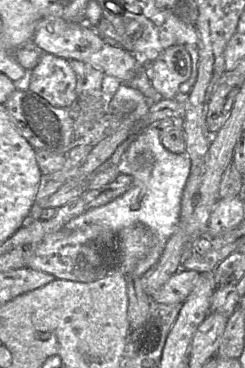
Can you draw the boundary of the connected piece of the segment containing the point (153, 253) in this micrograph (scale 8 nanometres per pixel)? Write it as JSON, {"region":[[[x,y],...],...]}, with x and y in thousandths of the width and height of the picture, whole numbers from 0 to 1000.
{"region":[[[600,345],[531,378],[531,394],[518,410],[502,418],[494,443],[502,470],[527,473],[527,478],[535,476],[543,484],[535,511],[457,549],[408,563],[376,565],[286,598],[257,622],[298,628],[359,609],[396,609],[424,620],[441,620],[478,636],[502,620],[547,609],[567,606],[596,611],[624,628],[633,639],[633,658],[604,690],[559,715],[531,745],[543,753],[576,755],[645,709],[665,688],[682,655],[722,625],[743,527],[776,476],[780,435],[759,410],[747,416],[706,416],[682,408],[657,386],[649,353],[637,345]]]}

